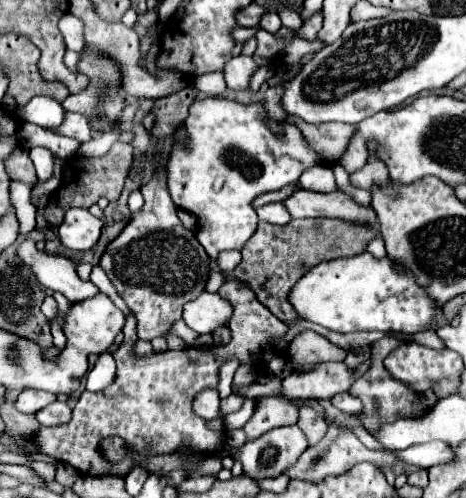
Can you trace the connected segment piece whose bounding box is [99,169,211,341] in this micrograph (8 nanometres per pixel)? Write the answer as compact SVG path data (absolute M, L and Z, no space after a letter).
M157 169L139 191L145 199L143 209L133 213L121 235L107 245L99 267L107 273L119 297L133 311L137 319L137 337L151 341L165 335L167 329L181 319L183 305L205 291L211 259L199 241L195 241L195 233L177 217L177 207L167 189L165 169Z

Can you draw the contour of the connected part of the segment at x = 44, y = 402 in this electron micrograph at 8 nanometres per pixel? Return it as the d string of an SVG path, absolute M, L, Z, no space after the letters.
M25 389L19 399L17 399L17 409L21 413L27 415L35 415L37 411L41 411L43 407L47 407L49 403L53 403L57 397L53 393L47 391L37 391L37 389Z

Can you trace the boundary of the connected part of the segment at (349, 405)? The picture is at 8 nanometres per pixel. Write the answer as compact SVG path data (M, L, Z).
M349 392L335 395L331 398L331 402L344 413L358 413L363 409L360 399L352 397Z

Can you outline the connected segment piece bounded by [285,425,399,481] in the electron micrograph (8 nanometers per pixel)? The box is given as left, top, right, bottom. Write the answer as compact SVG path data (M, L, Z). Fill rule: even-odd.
M329 425L327 435L325 435L319 443L311 445L311 447L297 459L297 463L293 463L291 467L287 467L287 469L285 469L285 475L291 477L291 479L301 479L301 481L321 481L321 479L327 477L327 475L343 475L343 473L347 473L353 465L364 461L371 462L375 467L381 469L381 467L387 467L387 465L395 465L395 463L399 461L399 457L392 453L369 450L355 437L355 433L353 433L351 429L339 427L339 425Z

